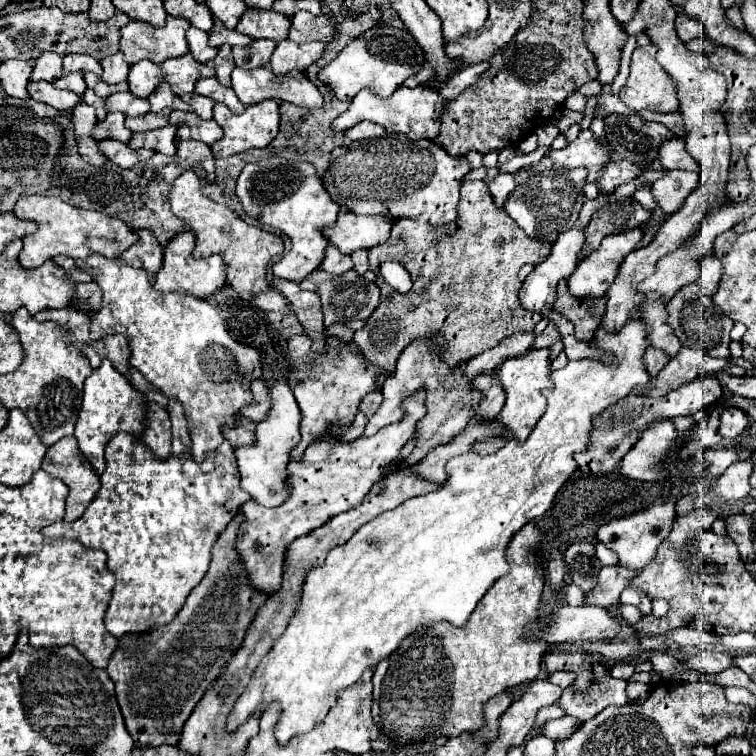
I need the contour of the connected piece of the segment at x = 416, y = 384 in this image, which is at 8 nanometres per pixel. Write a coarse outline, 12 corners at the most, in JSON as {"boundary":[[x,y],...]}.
{"boundary":[[417,339],[381,387],[363,437],[397,423],[427,391],[415,449],[403,467],[467,427],[481,395]]}

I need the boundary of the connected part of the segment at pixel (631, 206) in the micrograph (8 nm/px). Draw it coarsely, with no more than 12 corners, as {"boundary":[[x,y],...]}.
{"boundary":[[635,199],[609,203],[593,213],[585,259],[607,235],[645,227],[651,213]]}

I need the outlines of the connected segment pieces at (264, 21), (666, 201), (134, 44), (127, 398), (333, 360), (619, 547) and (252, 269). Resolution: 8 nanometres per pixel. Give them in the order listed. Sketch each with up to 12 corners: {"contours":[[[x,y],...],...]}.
{"contours":[[[247,9],[237,31],[287,39],[291,19],[273,9]],[[665,171],[651,185],[657,205],[673,215],[697,187],[693,171]],[[167,17],[163,27],[129,21],[121,51],[129,65],[163,63],[189,53],[187,19]],[[107,359],[85,379],[75,437],[95,473],[117,431],[141,433],[145,397]],[[288,341],[288,384],[301,409],[293,461],[349,427],[379,369],[353,343],[329,355]],[[675,501],[603,525],[597,539],[641,571],[675,521]],[[193,171],[169,191],[195,233],[195,257],[219,253],[227,283],[263,311],[289,313],[267,281],[279,235],[201,193]]]}

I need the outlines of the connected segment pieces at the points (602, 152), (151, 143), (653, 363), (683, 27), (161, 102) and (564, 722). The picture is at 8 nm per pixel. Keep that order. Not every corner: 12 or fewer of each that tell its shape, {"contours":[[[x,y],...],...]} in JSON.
{"contours":[[[589,129],[565,149],[551,151],[551,161],[565,167],[585,167],[587,183],[611,157]],[[175,125],[133,133],[131,149],[175,155]],[[645,351],[645,367],[655,377],[667,361],[663,351]],[[677,15],[675,29],[683,43],[701,37],[703,27],[691,15]],[[161,83],[151,95],[151,111],[165,107],[193,111],[179,95],[169,83]],[[577,719],[549,721],[541,735],[557,741],[579,729]]]}

